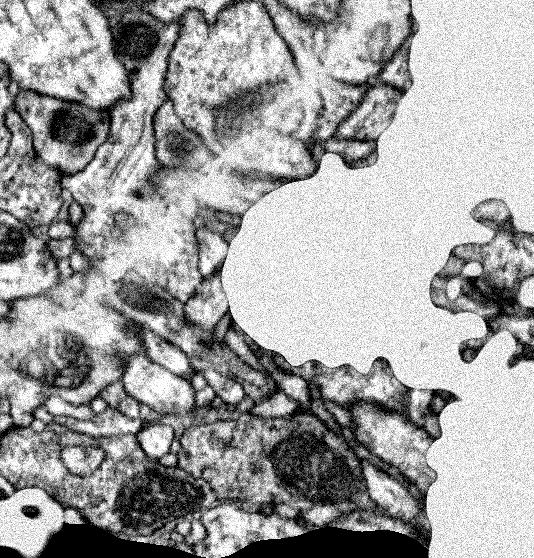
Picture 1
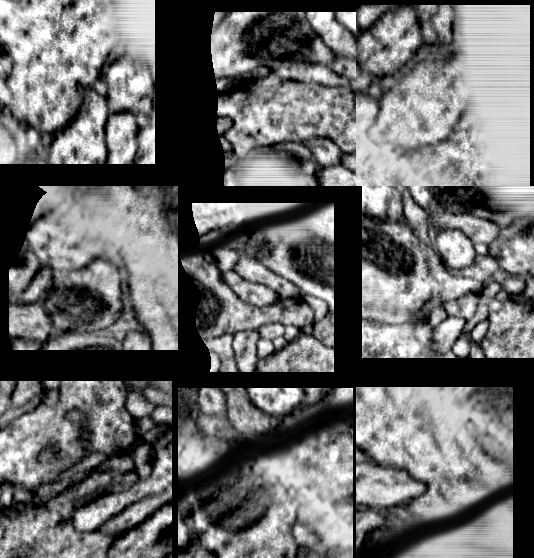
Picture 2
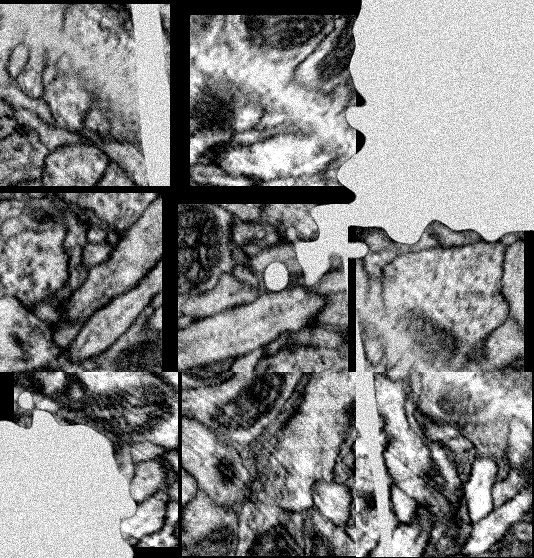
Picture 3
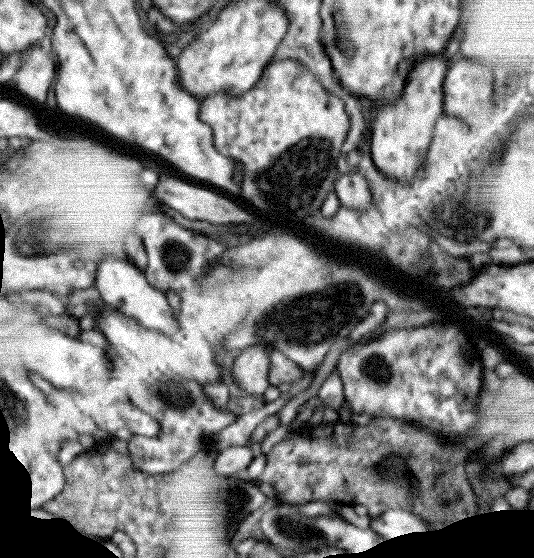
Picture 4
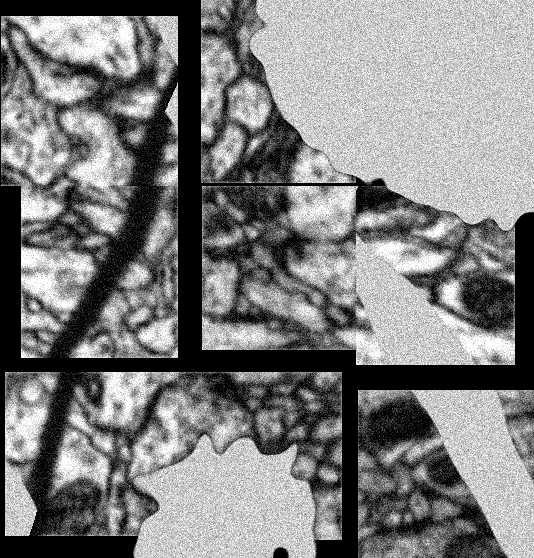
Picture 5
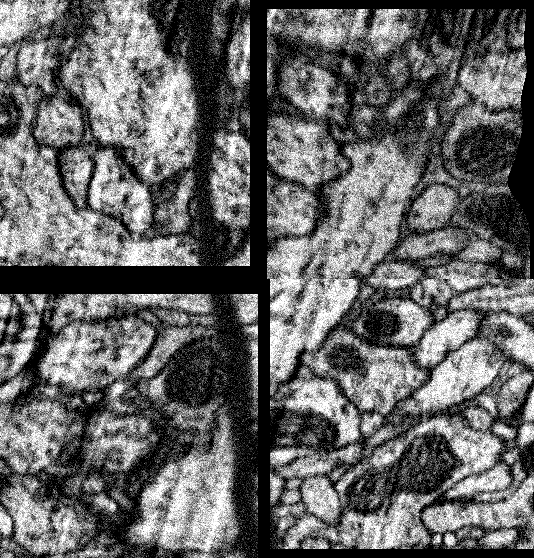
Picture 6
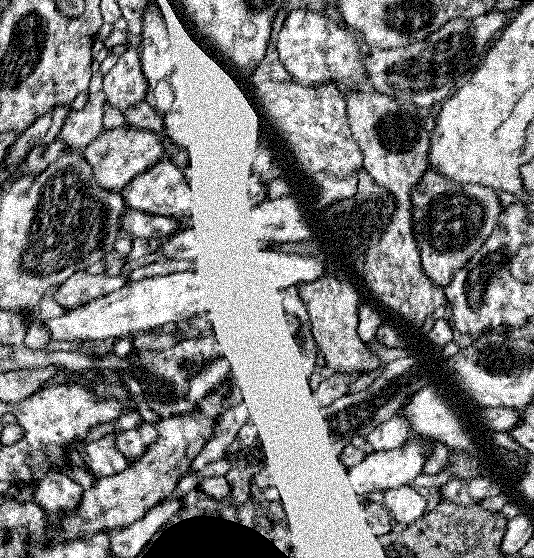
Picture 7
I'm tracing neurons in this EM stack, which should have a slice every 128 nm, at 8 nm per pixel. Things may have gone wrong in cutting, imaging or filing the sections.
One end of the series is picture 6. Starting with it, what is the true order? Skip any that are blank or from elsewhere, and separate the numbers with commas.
6, 2, 4, 5, 1, 7, 3

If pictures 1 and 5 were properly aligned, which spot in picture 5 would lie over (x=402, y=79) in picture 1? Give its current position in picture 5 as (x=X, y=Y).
(x=237, y=123)

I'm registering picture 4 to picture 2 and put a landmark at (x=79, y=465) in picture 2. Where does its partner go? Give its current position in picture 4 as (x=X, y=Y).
(x=411, y=398)

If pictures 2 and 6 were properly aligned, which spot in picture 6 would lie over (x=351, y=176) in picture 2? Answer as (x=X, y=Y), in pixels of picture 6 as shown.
(x=423, y=339)

